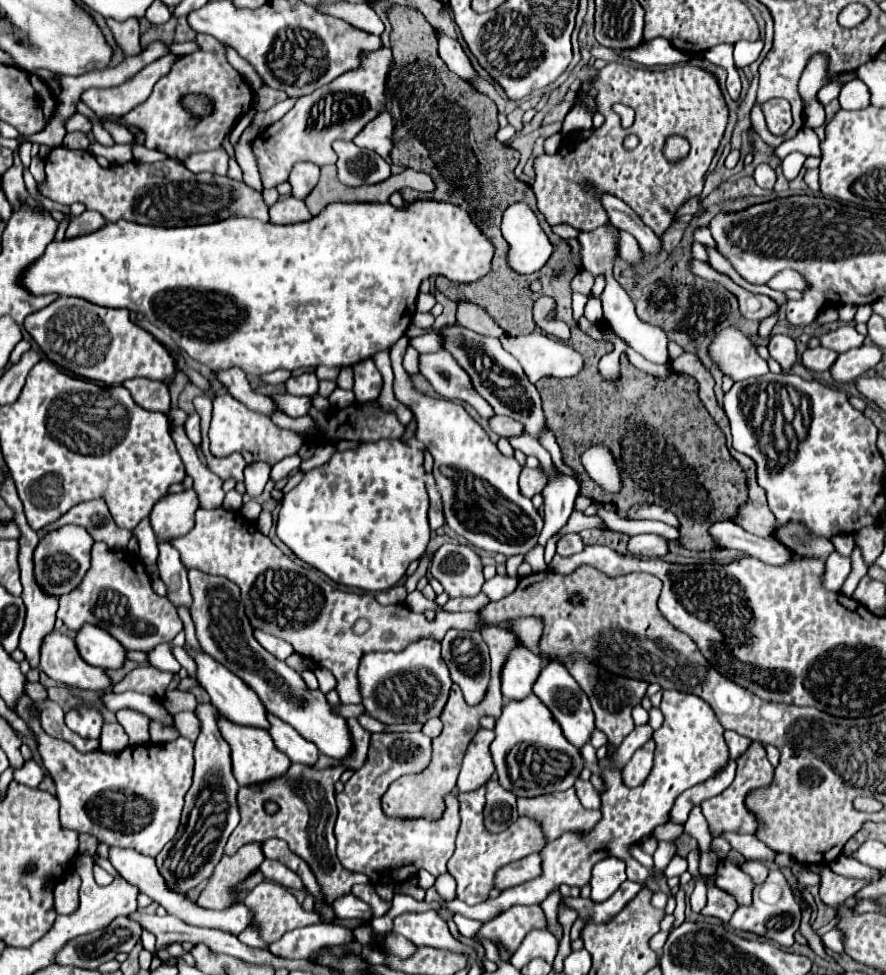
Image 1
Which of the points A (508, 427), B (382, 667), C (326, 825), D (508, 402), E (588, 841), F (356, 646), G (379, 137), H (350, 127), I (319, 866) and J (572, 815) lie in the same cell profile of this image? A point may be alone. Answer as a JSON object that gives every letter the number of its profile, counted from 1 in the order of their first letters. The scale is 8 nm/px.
{"A":1,"B":2,"C":3,"D":4,"E":5,"F":6,"G":7,"H":8,"I":3,"J":9}

